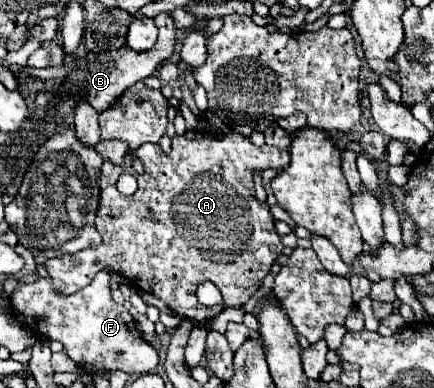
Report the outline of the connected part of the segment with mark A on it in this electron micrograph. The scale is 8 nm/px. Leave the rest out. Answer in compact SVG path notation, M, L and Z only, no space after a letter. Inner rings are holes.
M195 130L195 132L185 132L185 134L181 134L181 136L173 136L173 148L171 148L169 154L165 154L165 152L161 150L159 144L143 144L141 148L137 148L137 152L127 152L127 154L125 154L125 160L123 160L121 164L115 164L115 162L111 162L111 160L105 160L105 162L103 162L103 172L101 172L101 178L99 178L99 186L101 186L99 212L97 212L97 218L95 218L95 226L97 226L97 230L99 230L99 234L101 234L101 238L103 238L103 244L97 246L97 248L91 248L91 250L83 250L83 252L71 254L71 256L57 256L57 258L51 258L45 266L47 266L49 276L53 278L55 290L57 290L59 294L73 294L73 292L81 290L83 286L87 286L99 270L103 270L103 268L109 266L111 270L115 270L115 272L123 274L127 280L131 280L131 284L137 286L139 290L145 290L145 292L149 292L149 294L161 298L161 300L163 300L175 314L179 314L179 316L187 316L187 318L193 318L193 320L207 320L207 318L217 316L217 314L219 314L223 308L227 308L227 306L237 306L237 308L239 308L239 306L245 306L247 300L257 292L261 280L267 276L267 272L271 270L273 262L277 260L277 256L279 256L281 250L283 250L281 238L277 236L275 226L273 226L275 220L273 220L273 216L271 216L271 212L269 212L269 206L267 206L267 204L259 204L259 202L255 200L253 172L261 172L261 170L267 170L267 168L285 168L285 166L289 164L289 160L291 160L291 156L289 156L287 150L273 148L273 146L269 146L269 144L255 146L249 138L245 138L245 136L241 136L239 132L233 132L233 130L227 130L227 132L197 132L197 130ZM133 156L139 158L139 160L143 162L145 174L143 174L143 176L135 176L137 182L139 182L139 190L137 190L133 196L123 196L123 194L117 190L117 180L119 180L119 176L121 176L123 172L133 174L133 168L131 168ZM205 280L211 280L211 282L217 284L217 288L221 290L221 294L223 294L223 304L221 304L221 306L203 306L203 304L197 302L195 290L197 290L197 286L199 286L201 282L205 282Z

